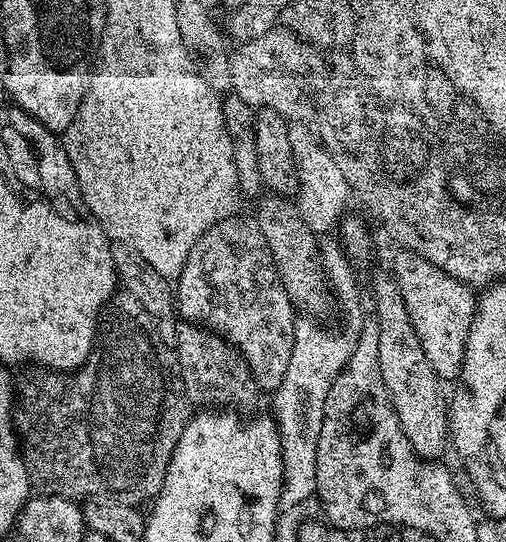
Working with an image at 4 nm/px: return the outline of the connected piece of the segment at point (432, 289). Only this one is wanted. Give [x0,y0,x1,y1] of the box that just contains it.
[393,250,477,380]

